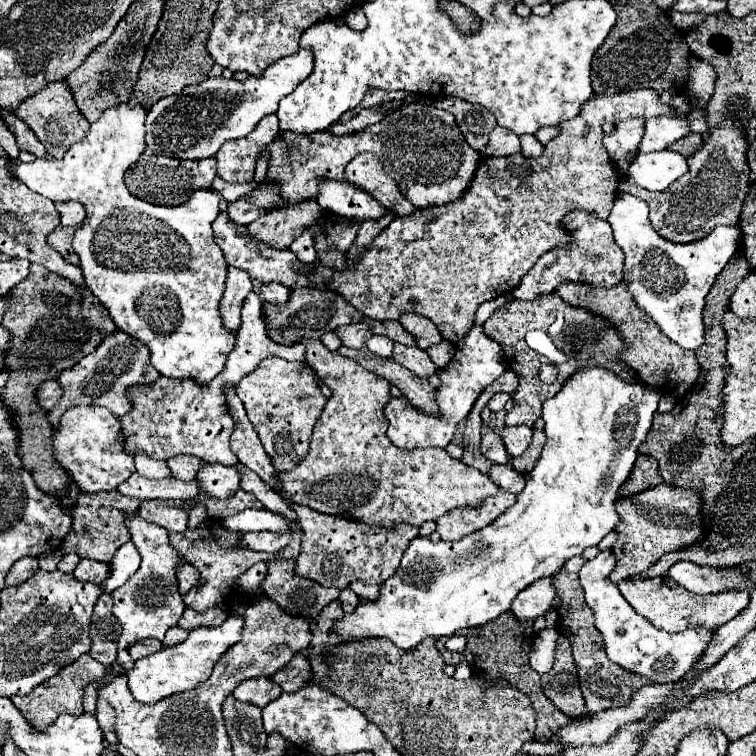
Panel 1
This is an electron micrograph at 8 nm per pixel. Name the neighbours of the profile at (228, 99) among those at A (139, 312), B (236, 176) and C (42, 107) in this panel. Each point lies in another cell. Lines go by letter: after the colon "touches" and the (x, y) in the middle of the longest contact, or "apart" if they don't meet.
A: touches (145, 131)
B: touches (244, 136)
C: apart

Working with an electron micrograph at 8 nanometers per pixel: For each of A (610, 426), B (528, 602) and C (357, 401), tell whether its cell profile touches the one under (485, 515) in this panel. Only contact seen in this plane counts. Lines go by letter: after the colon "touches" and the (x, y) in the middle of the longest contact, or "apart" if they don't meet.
A: touches (481, 527)
B: apart
C: touches (467, 506)

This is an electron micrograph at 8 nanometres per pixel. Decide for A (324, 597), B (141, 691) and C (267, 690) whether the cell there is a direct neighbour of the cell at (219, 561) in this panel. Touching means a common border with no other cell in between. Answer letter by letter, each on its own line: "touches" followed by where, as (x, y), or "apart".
A: touches (282, 558)
B: touches (227, 596)
C: apart

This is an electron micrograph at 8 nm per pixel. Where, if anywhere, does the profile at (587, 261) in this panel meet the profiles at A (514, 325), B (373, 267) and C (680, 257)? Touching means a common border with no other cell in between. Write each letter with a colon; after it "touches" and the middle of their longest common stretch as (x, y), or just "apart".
A: touches (535, 297)
B: touches (559, 246)
C: touches (618, 246)

